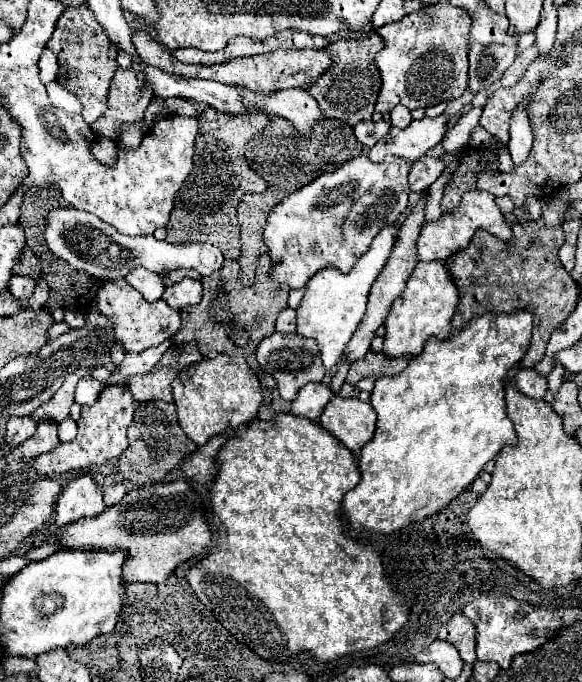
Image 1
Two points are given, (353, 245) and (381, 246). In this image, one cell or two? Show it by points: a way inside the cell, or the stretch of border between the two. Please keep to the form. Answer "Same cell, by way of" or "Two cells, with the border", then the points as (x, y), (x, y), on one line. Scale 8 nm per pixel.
Two cells, with the border (322, 270), (323, 268), (333, 267), (342, 273), (348, 274), (350, 269), (353, 269), (356, 261), (369, 250), (373, 238), (385, 226), (394, 225)

